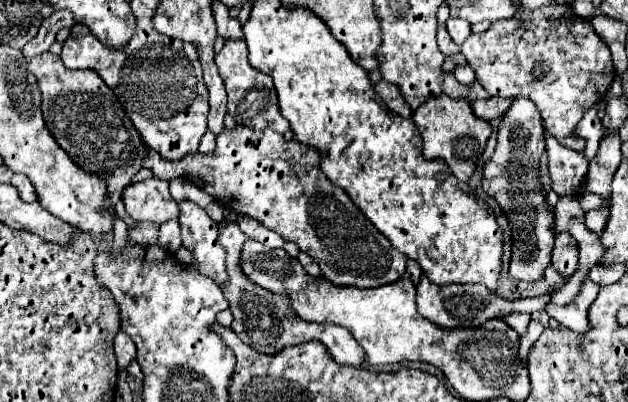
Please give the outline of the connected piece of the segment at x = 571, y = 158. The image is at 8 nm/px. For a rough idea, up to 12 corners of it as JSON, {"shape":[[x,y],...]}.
{"shape":[[544,139],[552,189],[574,195],[588,173],[584,153]]}

